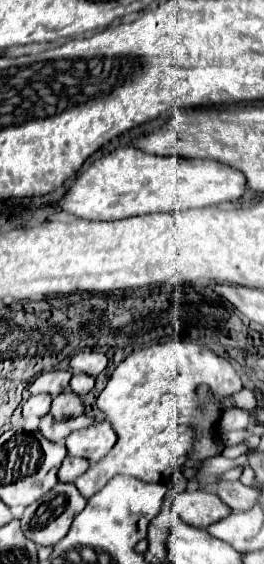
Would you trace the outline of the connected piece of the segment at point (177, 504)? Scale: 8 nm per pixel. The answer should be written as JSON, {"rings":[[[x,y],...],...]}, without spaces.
{"rings":[[[205,490],[180,491],[171,503],[171,510],[195,528],[207,528],[233,512],[217,494]]]}

